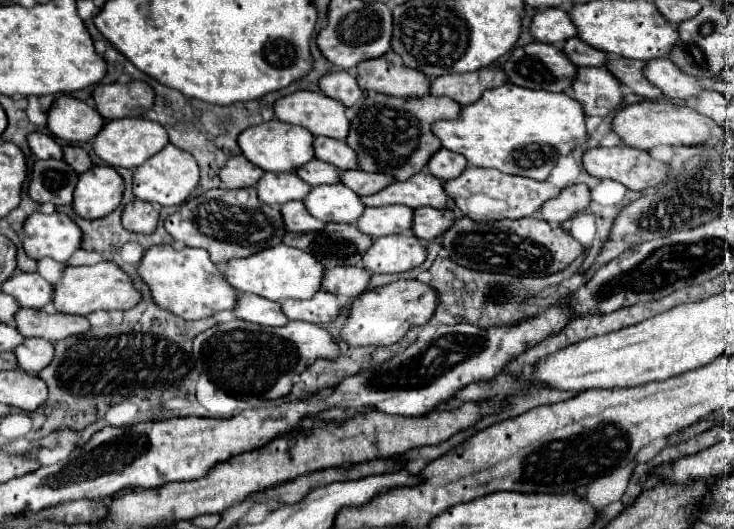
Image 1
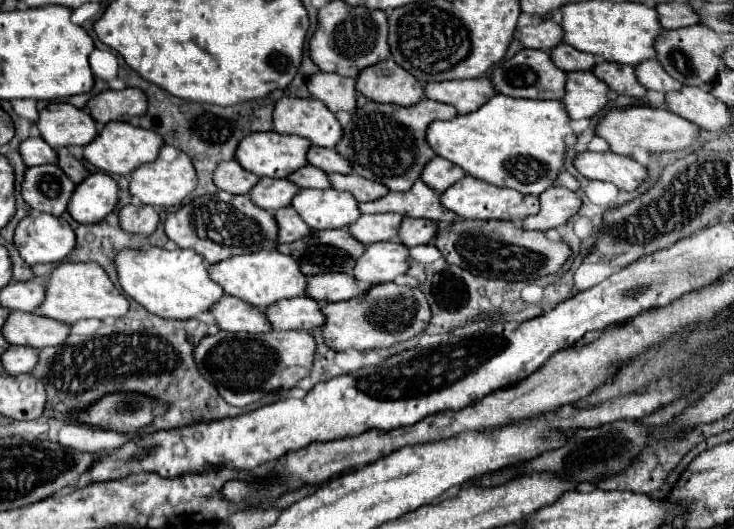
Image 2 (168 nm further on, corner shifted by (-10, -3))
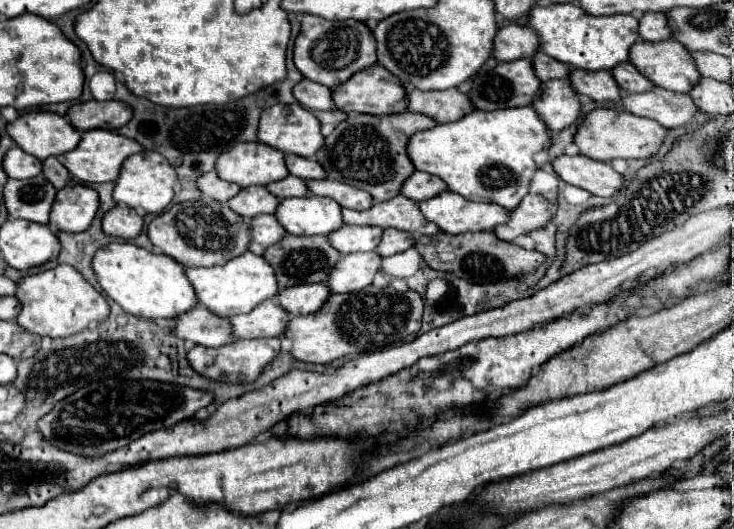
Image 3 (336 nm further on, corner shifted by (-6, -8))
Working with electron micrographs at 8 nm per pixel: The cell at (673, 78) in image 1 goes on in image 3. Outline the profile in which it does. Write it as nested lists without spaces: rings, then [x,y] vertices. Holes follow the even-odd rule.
[[[626,61],[626,63],[620,63],[618,67],[614,67],[614,71],[610,71],[614,81],[618,83],[618,87],[624,91],[624,93],[644,93],[648,89],[652,89],[654,85],[636,71],[636,67]]]

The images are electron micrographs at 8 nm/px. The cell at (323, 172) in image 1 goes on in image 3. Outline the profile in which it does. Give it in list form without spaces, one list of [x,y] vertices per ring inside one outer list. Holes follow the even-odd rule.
[[[288,175],[280,181],[274,181],[266,185],[268,191],[272,191],[278,199],[288,199],[288,197],[302,197],[308,195],[308,187],[302,179],[294,179],[294,175]]]

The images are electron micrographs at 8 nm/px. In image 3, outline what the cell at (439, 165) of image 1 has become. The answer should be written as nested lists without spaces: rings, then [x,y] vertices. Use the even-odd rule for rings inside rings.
[[[414,171],[402,185],[400,193],[404,193],[408,199],[412,201],[424,201],[430,199],[434,195],[438,195],[442,189],[446,189],[446,183],[442,183],[442,179],[422,173],[422,171]]]

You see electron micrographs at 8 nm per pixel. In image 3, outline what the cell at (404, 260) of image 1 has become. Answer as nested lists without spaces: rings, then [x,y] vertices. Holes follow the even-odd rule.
[[[376,251],[342,255],[328,275],[332,293],[352,293],[368,287],[380,269],[382,257]]]

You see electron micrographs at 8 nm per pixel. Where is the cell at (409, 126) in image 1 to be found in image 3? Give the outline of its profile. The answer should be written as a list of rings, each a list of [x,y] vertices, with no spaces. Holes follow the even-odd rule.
[[[408,111],[382,117],[350,113],[346,121],[336,125],[336,129],[324,139],[324,149],[320,147],[314,159],[324,167],[328,179],[364,189],[374,201],[388,201],[400,193],[402,183],[414,171],[414,165],[406,155],[408,139],[414,133],[426,131],[434,125],[434,119]]]

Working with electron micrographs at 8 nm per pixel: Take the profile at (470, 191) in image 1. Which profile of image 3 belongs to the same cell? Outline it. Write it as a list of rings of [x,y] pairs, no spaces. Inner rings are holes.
[[[442,191],[440,195],[420,201],[424,217],[440,227],[440,231],[458,235],[466,231],[492,231],[492,227],[506,223],[510,211],[494,203],[474,203],[458,193]]]

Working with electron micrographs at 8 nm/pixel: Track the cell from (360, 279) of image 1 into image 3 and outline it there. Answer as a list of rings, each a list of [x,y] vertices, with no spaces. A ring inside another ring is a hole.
[[[304,283],[290,289],[282,289],[276,299],[290,315],[310,315],[318,311],[330,297],[330,289],[324,283]]]

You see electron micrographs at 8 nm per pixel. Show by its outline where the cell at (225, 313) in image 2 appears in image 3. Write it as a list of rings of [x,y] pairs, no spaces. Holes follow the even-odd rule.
[[[200,305],[176,315],[172,333],[184,341],[204,347],[222,347],[234,341],[230,335],[230,323],[218,315],[210,315],[210,311]]]

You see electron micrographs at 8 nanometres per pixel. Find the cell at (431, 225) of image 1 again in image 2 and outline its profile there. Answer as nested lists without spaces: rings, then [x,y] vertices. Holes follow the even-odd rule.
[[[404,218],[400,226],[400,242],[408,248],[430,244],[434,240],[434,230],[438,230],[436,222],[426,222],[424,218]]]

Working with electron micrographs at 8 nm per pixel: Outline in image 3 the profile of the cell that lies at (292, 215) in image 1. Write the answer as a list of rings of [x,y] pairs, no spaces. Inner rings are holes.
[[[258,215],[250,219],[250,231],[248,251],[252,251],[254,255],[262,255],[266,247],[278,243],[278,239],[282,239],[284,235],[284,229],[274,215]]]

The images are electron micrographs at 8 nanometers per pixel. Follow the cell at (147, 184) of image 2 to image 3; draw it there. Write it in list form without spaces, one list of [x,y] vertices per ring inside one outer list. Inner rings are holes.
[[[140,151],[130,155],[120,169],[118,179],[114,181],[114,201],[126,207],[142,207],[146,213],[162,213],[174,197],[176,183],[174,167],[156,151]]]

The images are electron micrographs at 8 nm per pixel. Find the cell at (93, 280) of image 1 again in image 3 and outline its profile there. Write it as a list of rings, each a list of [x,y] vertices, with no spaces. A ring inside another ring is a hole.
[[[58,265],[54,269],[34,273],[34,275],[24,275],[16,283],[16,293],[14,297],[20,303],[20,313],[18,313],[18,325],[30,331],[32,335],[40,337],[68,337],[74,333],[80,333],[82,329],[88,327],[90,321],[104,321],[106,315],[110,313],[110,307],[106,299],[82,279],[78,271],[70,265]]]

